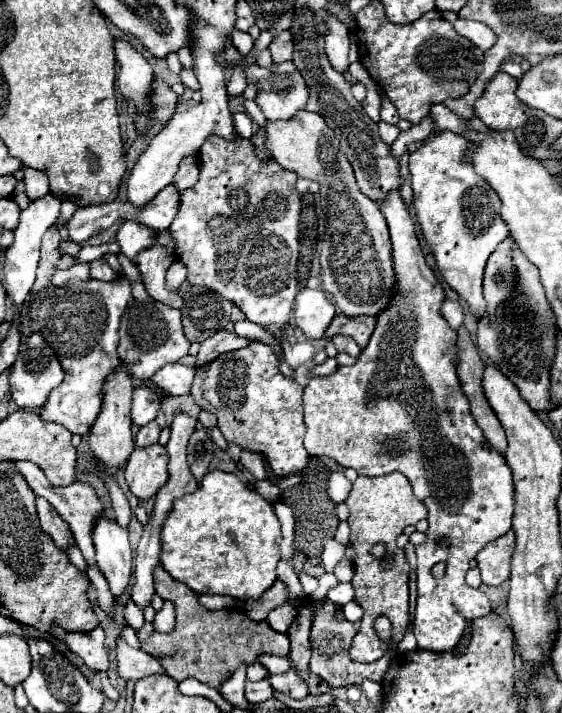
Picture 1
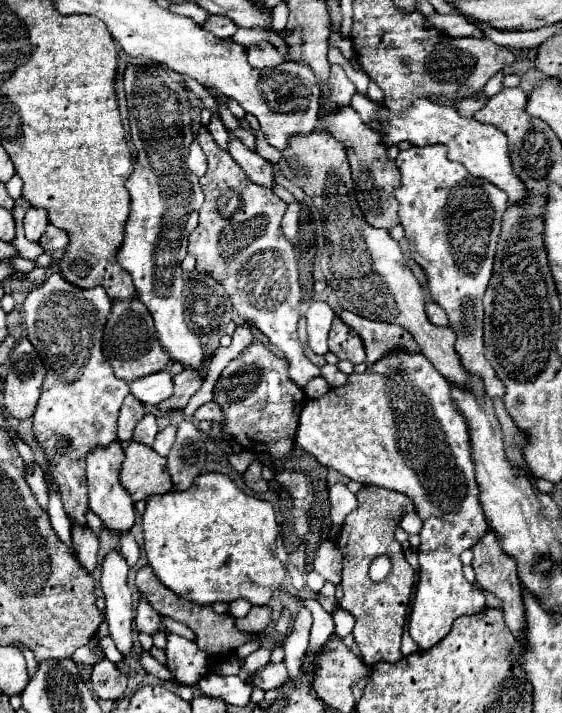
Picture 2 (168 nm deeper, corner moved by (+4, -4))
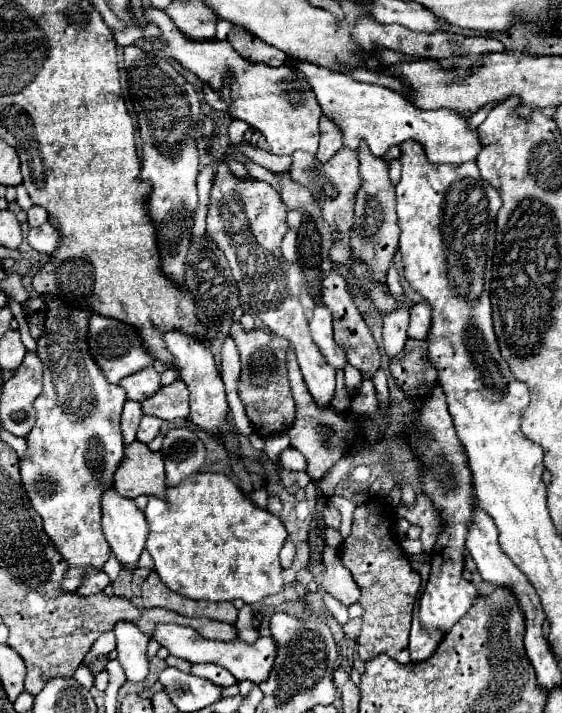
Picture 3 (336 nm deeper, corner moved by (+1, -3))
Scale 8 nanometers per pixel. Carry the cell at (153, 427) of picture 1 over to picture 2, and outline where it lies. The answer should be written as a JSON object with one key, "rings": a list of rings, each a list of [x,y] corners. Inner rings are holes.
{"rings":[[[146,414],[140,424],[136,426],[134,430],[134,436],[132,440],[140,442],[140,444],[146,444],[146,446],[152,446],[154,444],[154,438],[158,434],[158,426],[156,426],[156,418],[152,414]]]}

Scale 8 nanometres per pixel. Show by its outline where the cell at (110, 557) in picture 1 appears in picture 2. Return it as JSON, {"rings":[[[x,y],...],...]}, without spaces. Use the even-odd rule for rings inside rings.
{"rings":[[[110,550],[100,564],[100,588],[106,598],[106,620],[110,626],[110,636],[114,638],[118,650],[126,656],[132,646],[132,592],[126,584],[128,564],[126,558]]]}

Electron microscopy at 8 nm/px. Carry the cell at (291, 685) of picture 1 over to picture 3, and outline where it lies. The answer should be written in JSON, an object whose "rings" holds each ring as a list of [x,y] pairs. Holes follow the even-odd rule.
{"rings":[[[159,625],[153,639],[157,639],[163,647],[169,649],[171,655],[185,659],[189,663],[215,663],[225,667],[237,681],[263,683],[275,661],[275,641],[271,637],[259,637],[255,643],[245,643],[239,637],[231,641],[211,641],[201,637],[195,629],[183,625]]]}

